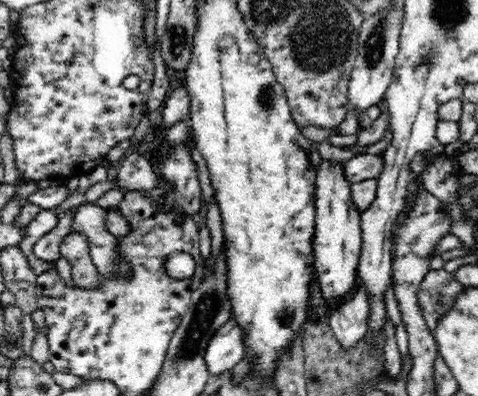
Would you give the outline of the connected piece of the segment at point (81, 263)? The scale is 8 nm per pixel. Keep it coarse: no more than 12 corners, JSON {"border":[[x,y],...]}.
{"border":[[68,233],[59,250],[72,266],[73,285],[96,289],[101,274],[86,234]]}

